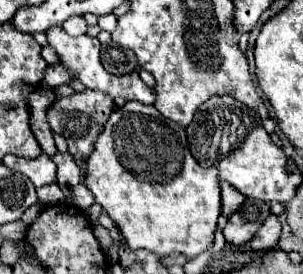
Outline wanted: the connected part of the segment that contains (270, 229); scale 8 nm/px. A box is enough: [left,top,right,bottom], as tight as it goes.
[244,214,282,250]

